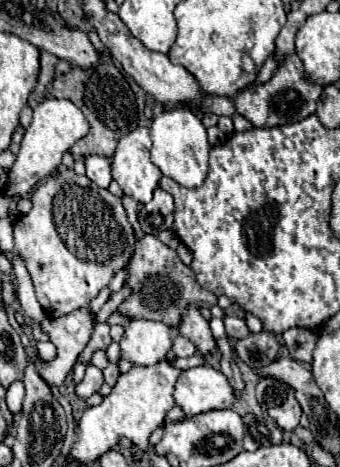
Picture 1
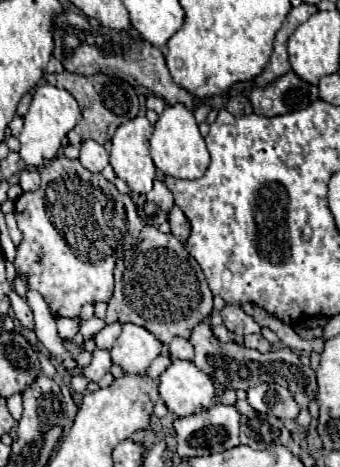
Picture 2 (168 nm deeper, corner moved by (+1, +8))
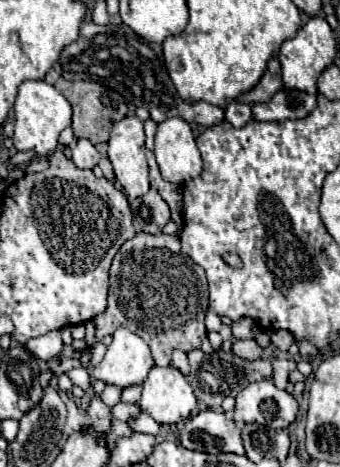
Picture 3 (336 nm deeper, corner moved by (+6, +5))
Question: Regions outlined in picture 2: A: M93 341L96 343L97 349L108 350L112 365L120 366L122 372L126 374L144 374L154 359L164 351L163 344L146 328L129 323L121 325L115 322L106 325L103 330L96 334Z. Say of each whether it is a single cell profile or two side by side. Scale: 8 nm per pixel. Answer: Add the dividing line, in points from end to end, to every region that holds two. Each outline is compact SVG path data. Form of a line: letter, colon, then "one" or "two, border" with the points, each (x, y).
A: two, border (121, 325), (120, 333), (109, 350)

